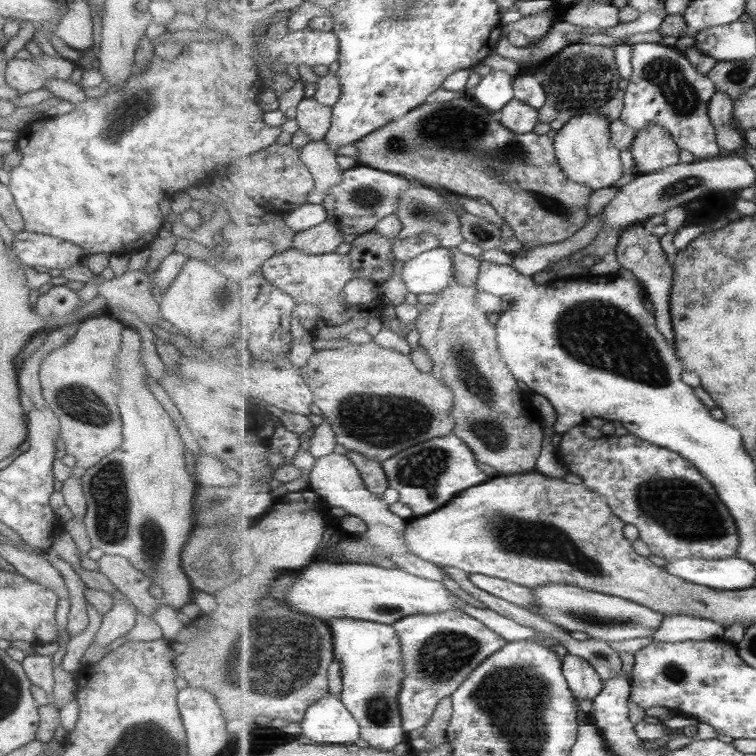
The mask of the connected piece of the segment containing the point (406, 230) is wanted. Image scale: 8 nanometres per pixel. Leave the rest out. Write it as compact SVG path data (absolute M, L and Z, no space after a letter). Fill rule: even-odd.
M418 183L411 184L403 191L398 209L395 214L403 221L403 230L397 238L411 238L417 236L423 231L437 235L442 241L441 247L453 248L458 247L463 241L464 236L461 234L460 214L457 214L453 207L446 202L445 197L439 195L431 186Z

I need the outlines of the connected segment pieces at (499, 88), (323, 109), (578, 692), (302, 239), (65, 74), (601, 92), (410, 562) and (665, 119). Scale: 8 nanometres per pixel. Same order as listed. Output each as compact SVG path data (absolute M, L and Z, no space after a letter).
M493 69L469 93L483 107L498 115L508 102L515 99L514 79L507 71Z
M305 97L297 105L300 130L307 133L311 141L325 139L332 127L333 107L321 104L315 97Z
M569 652L563 654L563 670L576 698L594 700L603 690L602 676L582 657Z
M329 221L295 234L293 246L311 254L329 254L345 242L344 232Z
M45 53L30 59L13 58L8 60L4 70L4 83L17 91L18 96L32 89L44 87L48 78L69 80L77 63Z
M573 43L562 52L551 55L541 64L541 70L535 76L539 77L541 84L544 84L548 96L547 104L553 105L561 111L561 114L565 112L565 118L561 118L561 122L565 120L564 125L573 117L595 113L601 106L605 106L611 98L615 98L615 94L619 92L619 82L621 82L619 66L615 62L614 48L583 43Z
M332 453L319 459L310 472L310 489L315 492L319 500L326 508L337 506L342 508L347 515L352 515L367 522L368 531L364 535L366 539L379 550L389 555L391 560L405 572L412 575L443 582L447 578L446 570L432 562L423 560L419 555L408 550L404 539L405 526L409 523L403 518L393 514L390 505L381 499L381 496L371 492L365 484L356 464L346 455Z
M643 42L632 50L633 72L625 89L623 111L619 118L638 131L651 123L664 126L680 148L692 152L697 161L722 156L723 148L718 143L717 131L708 112L710 100L718 91L714 80L673 47Z

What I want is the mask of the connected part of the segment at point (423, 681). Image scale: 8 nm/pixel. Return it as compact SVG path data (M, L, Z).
M461 609L406 616L392 625L402 640L406 677L400 694L400 709L407 734L427 726L437 705L457 692L477 667L508 643L499 633Z

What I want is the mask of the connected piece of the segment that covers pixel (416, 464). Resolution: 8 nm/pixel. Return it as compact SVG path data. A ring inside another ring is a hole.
M451 433L413 446L382 462L391 488L399 492L399 500L410 506L415 518L429 516L447 506L468 488L486 483L491 476L477 466L478 458L461 437Z

